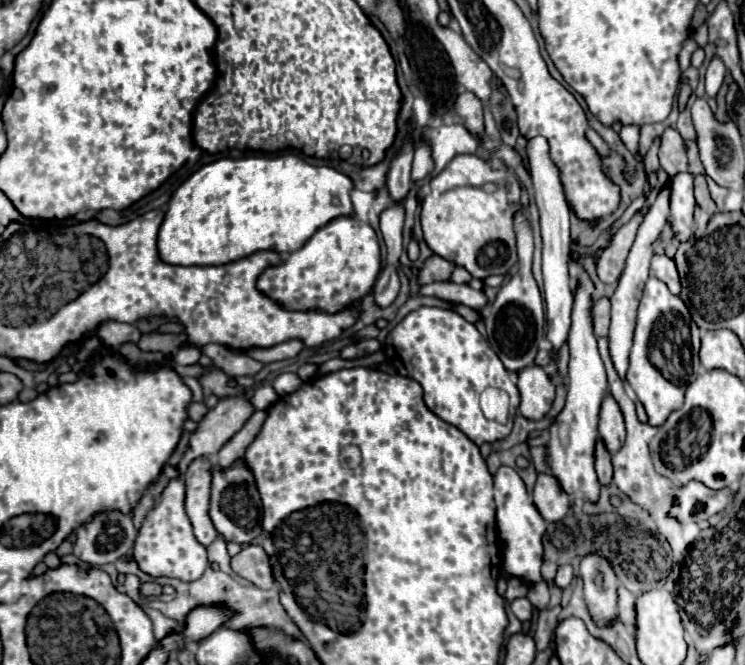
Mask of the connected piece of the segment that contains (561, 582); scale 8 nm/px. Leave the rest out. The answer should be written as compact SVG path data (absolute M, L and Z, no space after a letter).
M564 564L564 566L558 568L558 574L556 574L556 578L554 578L554 584L556 584L558 588L566 588L566 586L570 586L572 578L574 578L572 566L570 566L570 564Z

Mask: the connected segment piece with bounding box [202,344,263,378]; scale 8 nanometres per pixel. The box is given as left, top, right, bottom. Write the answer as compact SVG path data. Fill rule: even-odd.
M208 344L202 348L204 354L212 360L212 366L220 368L224 374L236 378L236 376L254 376L263 368L263 364L250 358L244 352L232 352L220 344Z

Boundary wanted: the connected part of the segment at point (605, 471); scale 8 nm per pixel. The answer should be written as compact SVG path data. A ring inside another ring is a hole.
M602 442L596 444L596 474L600 478L600 484L612 484L612 462L606 446Z

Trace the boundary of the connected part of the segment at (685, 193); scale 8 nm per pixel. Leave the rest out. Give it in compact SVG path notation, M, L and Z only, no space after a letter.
M688 172L676 174L672 178L672 200L670 200L670 222L674 236L688 236L694 220L694 176Z

